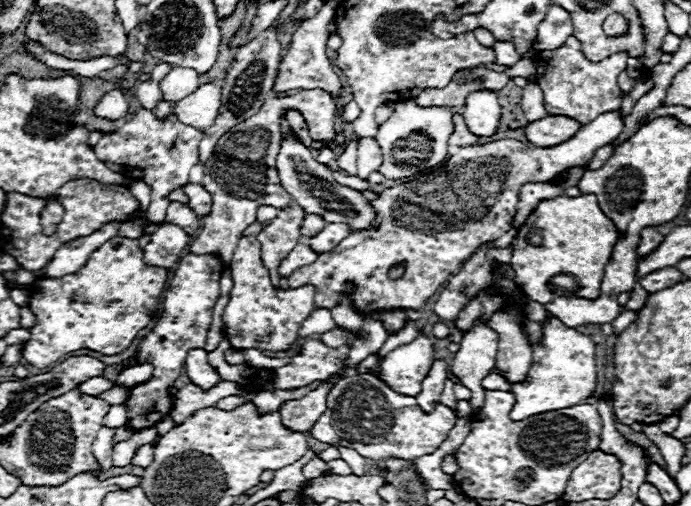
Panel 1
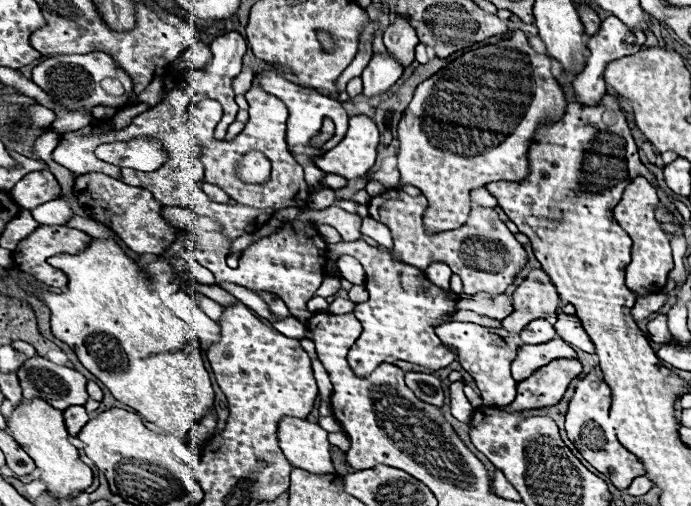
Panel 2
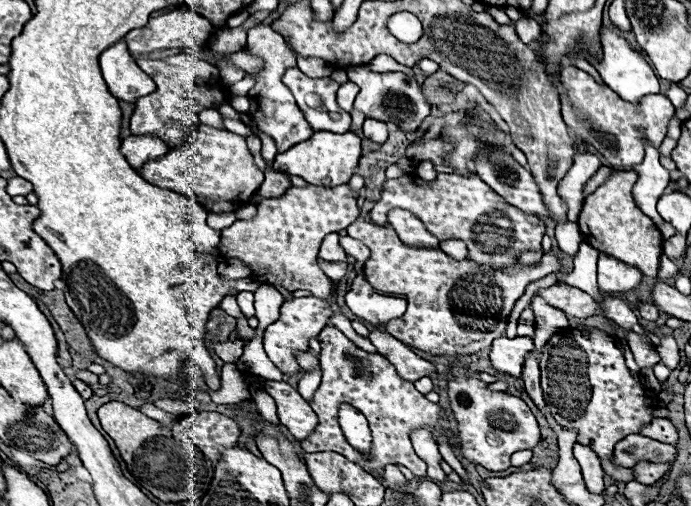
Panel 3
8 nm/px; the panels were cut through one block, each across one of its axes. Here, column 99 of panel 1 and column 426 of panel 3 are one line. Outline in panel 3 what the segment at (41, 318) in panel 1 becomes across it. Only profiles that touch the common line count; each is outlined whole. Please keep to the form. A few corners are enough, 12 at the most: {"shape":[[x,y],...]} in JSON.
{"shape":[[358,218],[366,280],[408,300],[382,330],[410,348],[470,356],[504,334],[526,286],[560,270],[504,270],[408,248]]}

